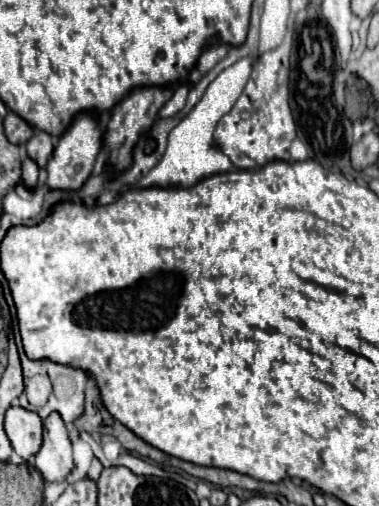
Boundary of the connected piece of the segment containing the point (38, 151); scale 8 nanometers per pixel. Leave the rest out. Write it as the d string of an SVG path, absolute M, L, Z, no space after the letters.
M38 129L38 131L32 135L32 139L28 141L28 155L30 155L40 167L44 167L44 165L48 163L50 155L52 155L52 151L54 151L54 137L52 137L50 133Z

